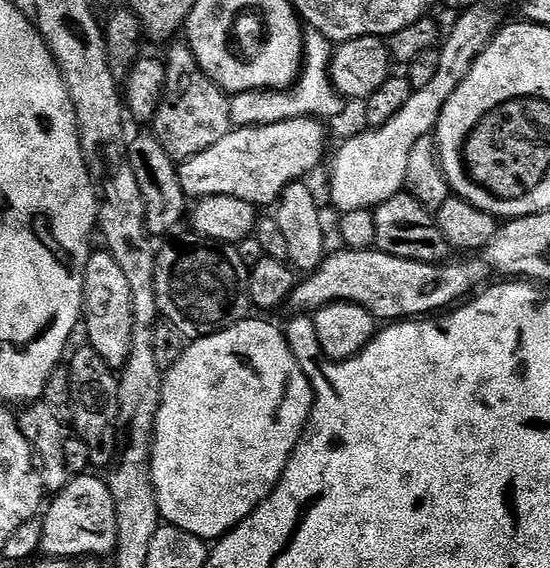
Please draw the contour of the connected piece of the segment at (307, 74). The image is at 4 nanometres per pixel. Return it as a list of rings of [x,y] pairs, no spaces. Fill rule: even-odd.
[[[310,29],[304,35],[304,62],[298,77],[296,90],[293,93],[282,91],[246,91],[242,95],[235,95],[230,99],[230,122],[235,128],[263,127],[280,121],[288,121],[291,117],[323,117],[322,115],[338,115],[344,106],[343,100],[330,82],[330,59],[334,56],[331,40],[324,37],[324,33]]]

